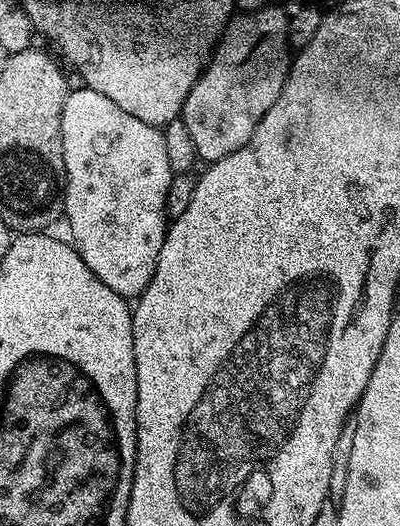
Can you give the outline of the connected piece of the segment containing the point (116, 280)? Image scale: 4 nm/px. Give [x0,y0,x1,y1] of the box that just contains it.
[61,88,172,300]

